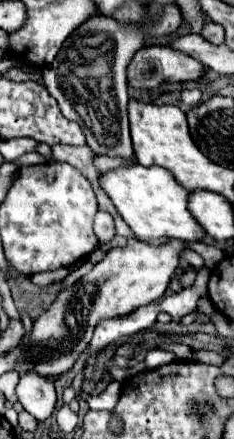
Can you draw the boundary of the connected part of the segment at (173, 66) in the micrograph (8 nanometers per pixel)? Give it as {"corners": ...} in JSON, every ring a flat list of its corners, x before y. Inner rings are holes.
{"corners":[[143,47,127,65,127,81,131,87,155,89,163,83,195,81,203,75,203,65,193,57,173,51,171,47]]}

